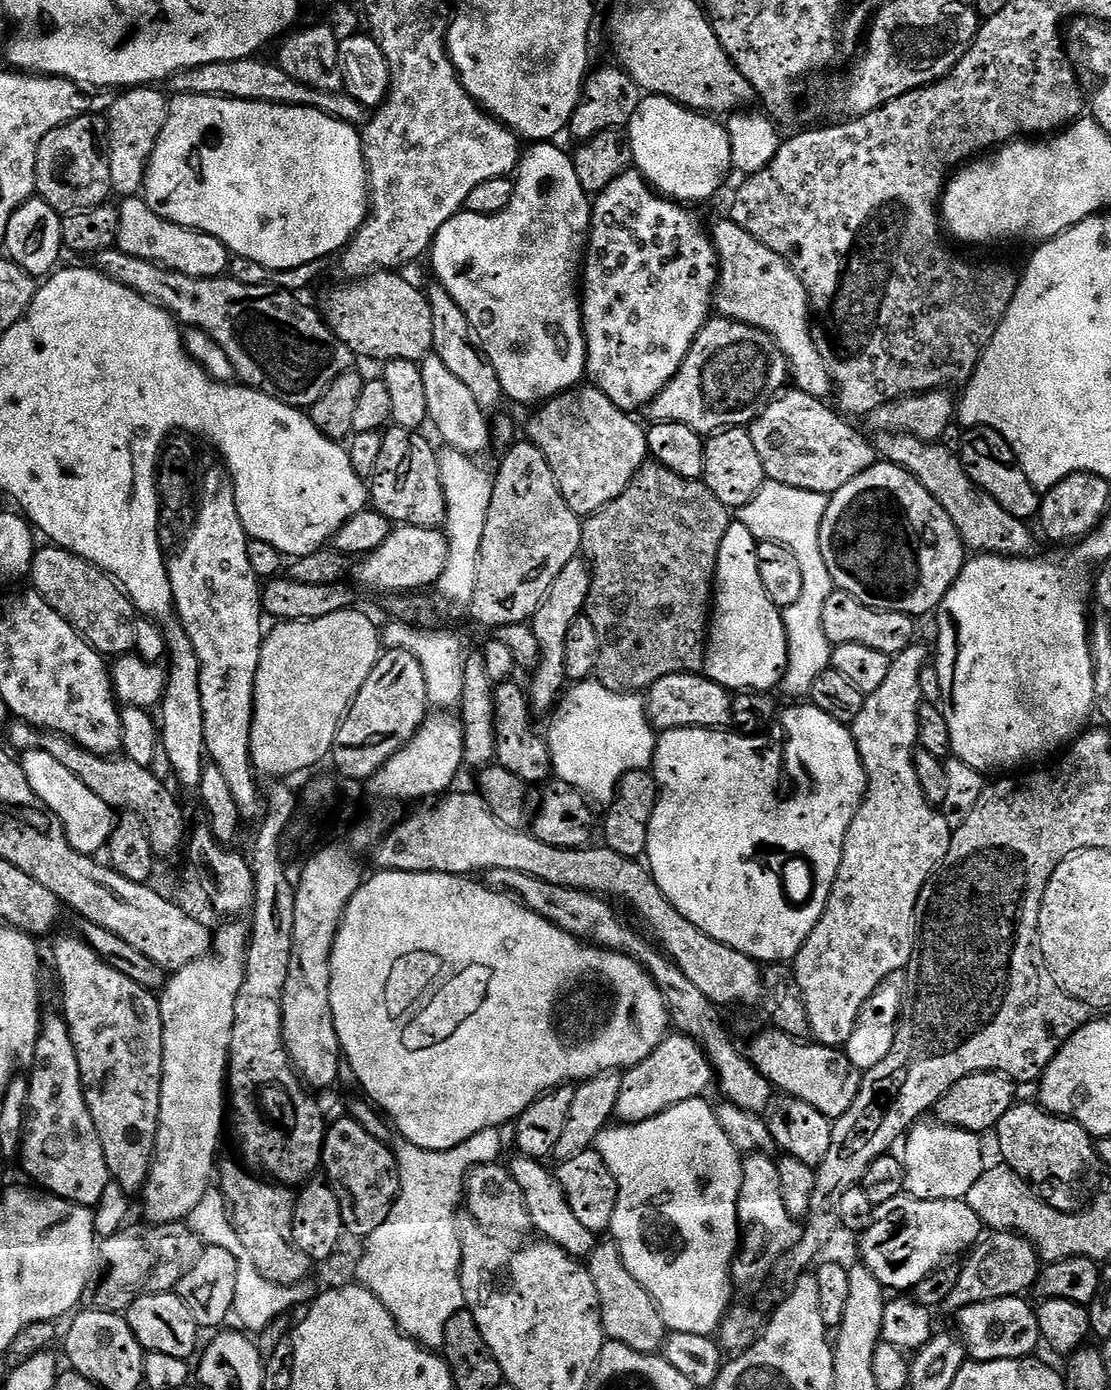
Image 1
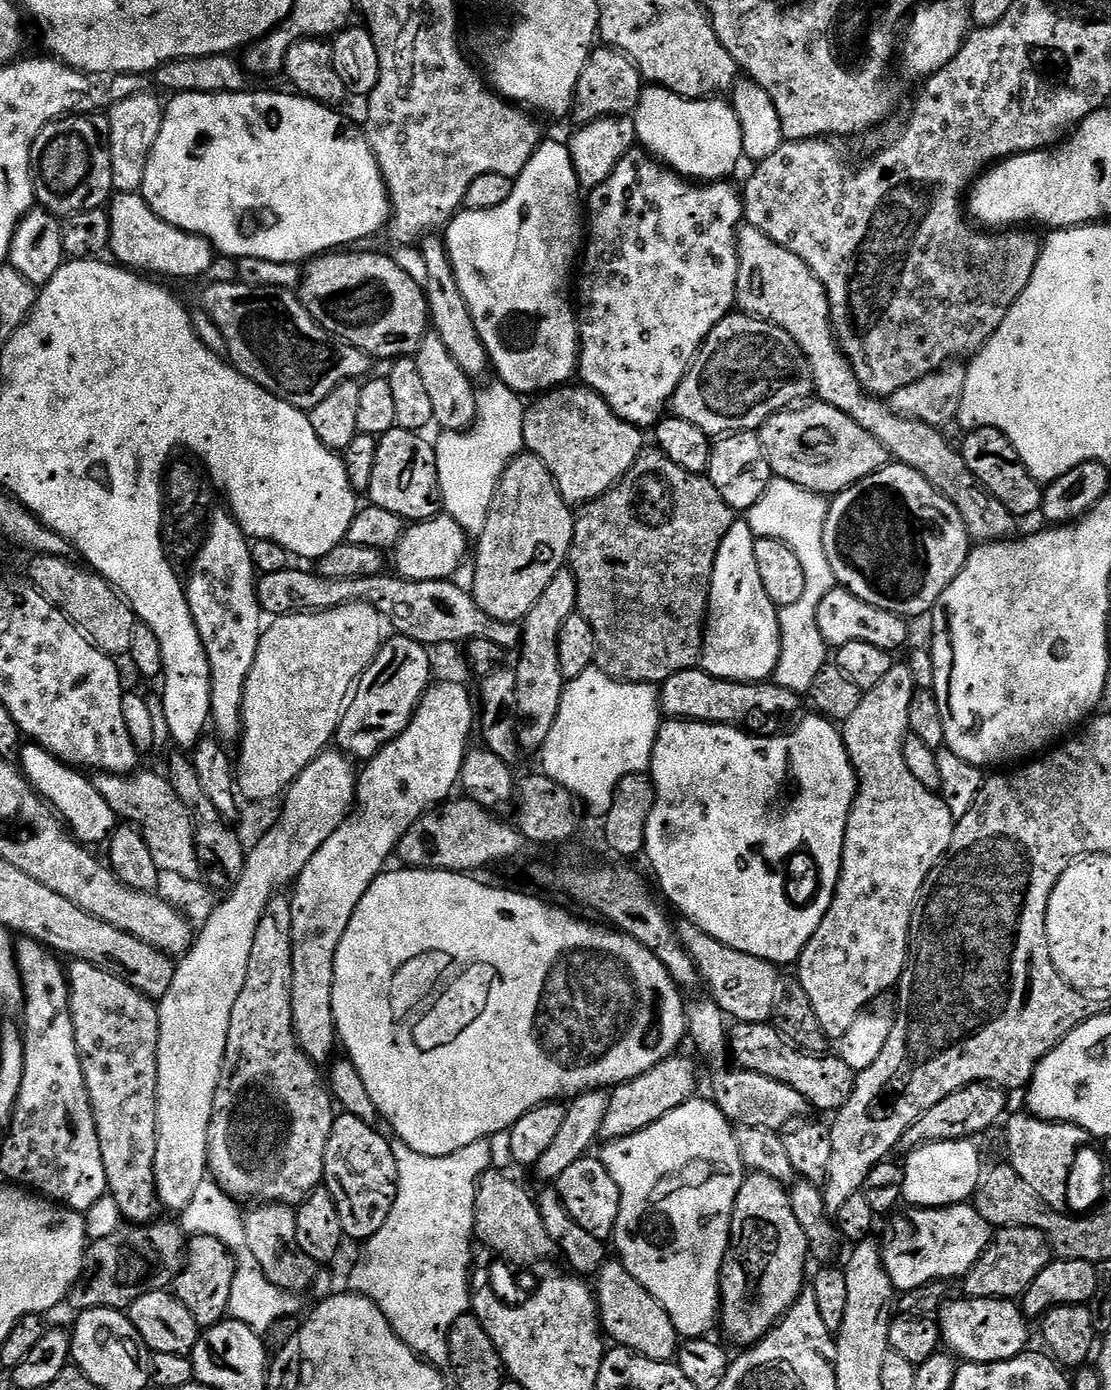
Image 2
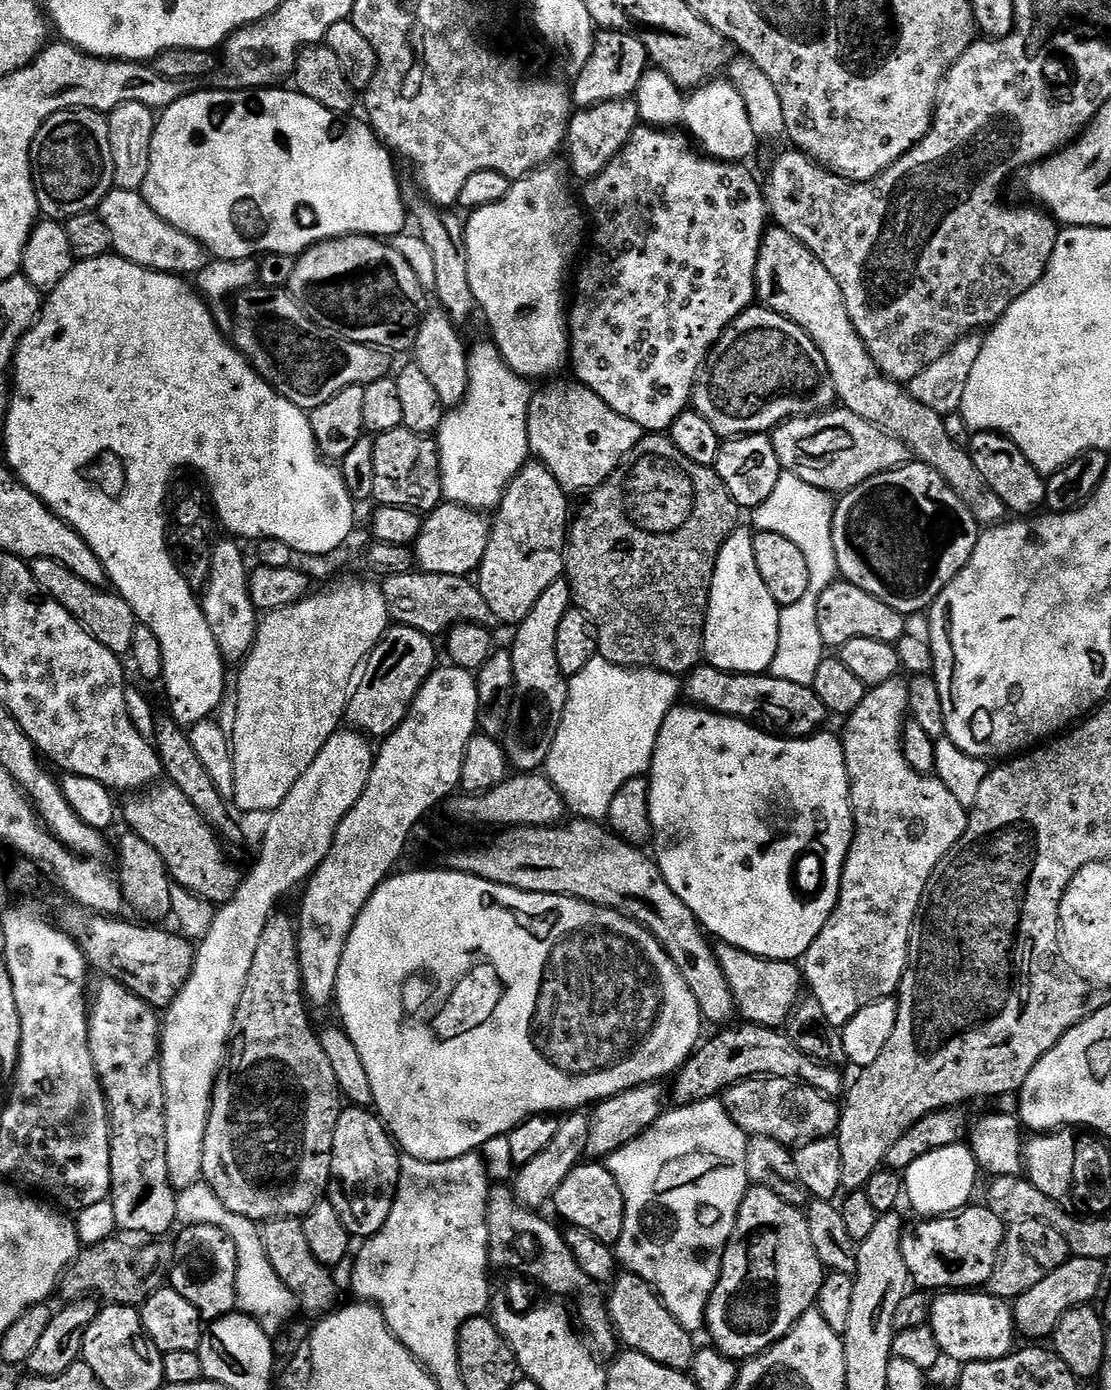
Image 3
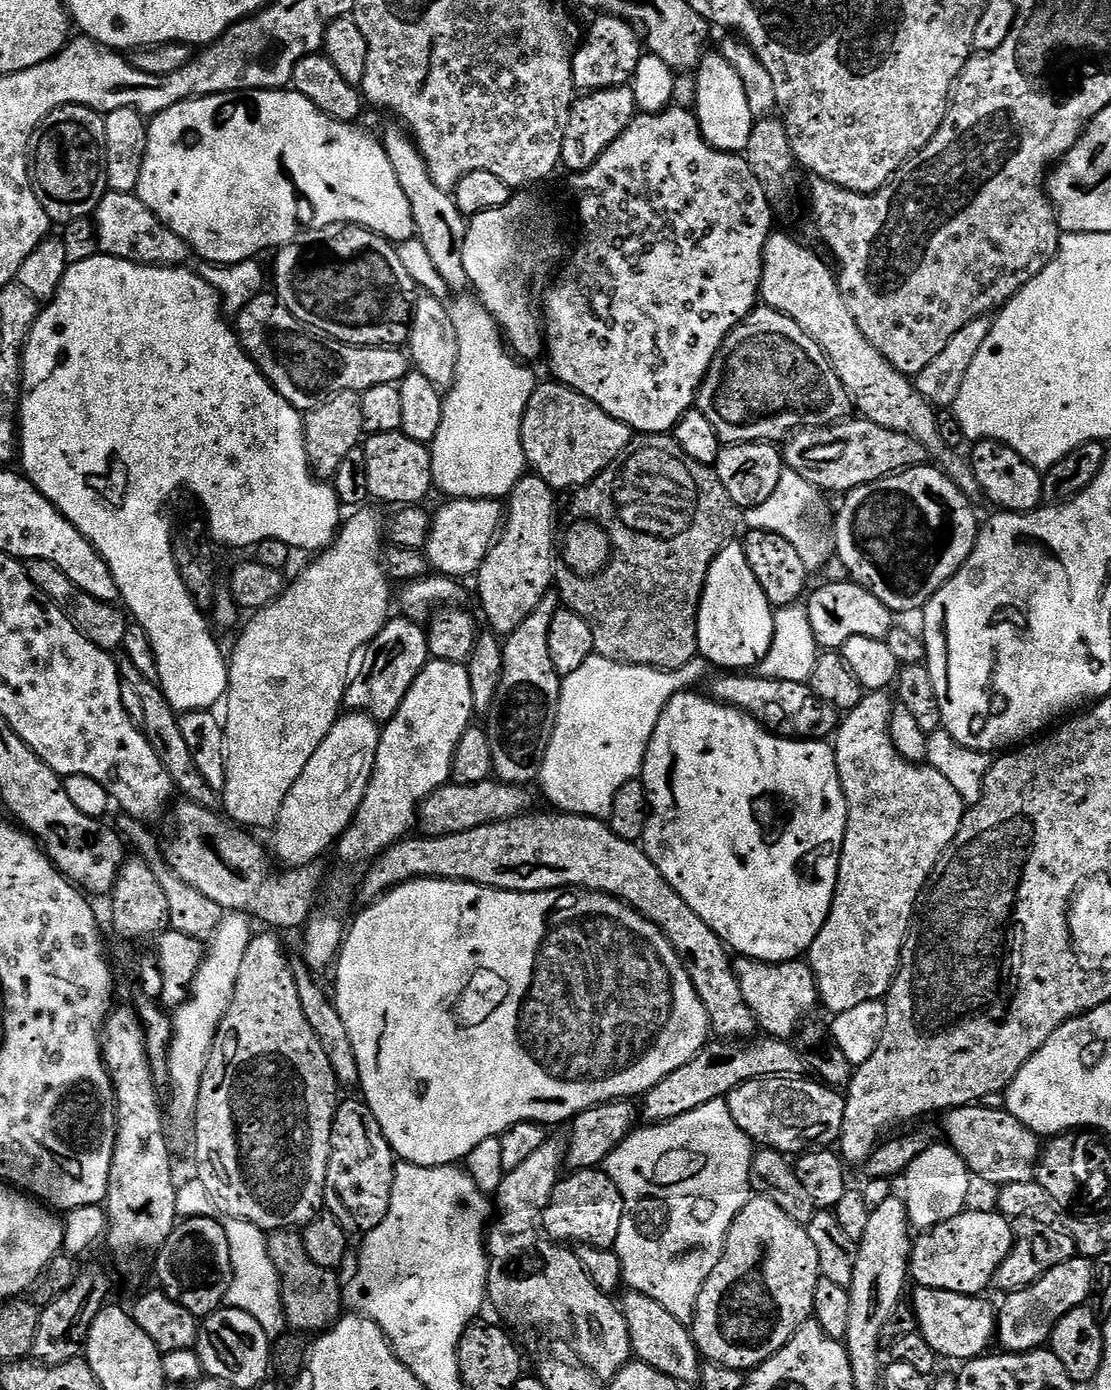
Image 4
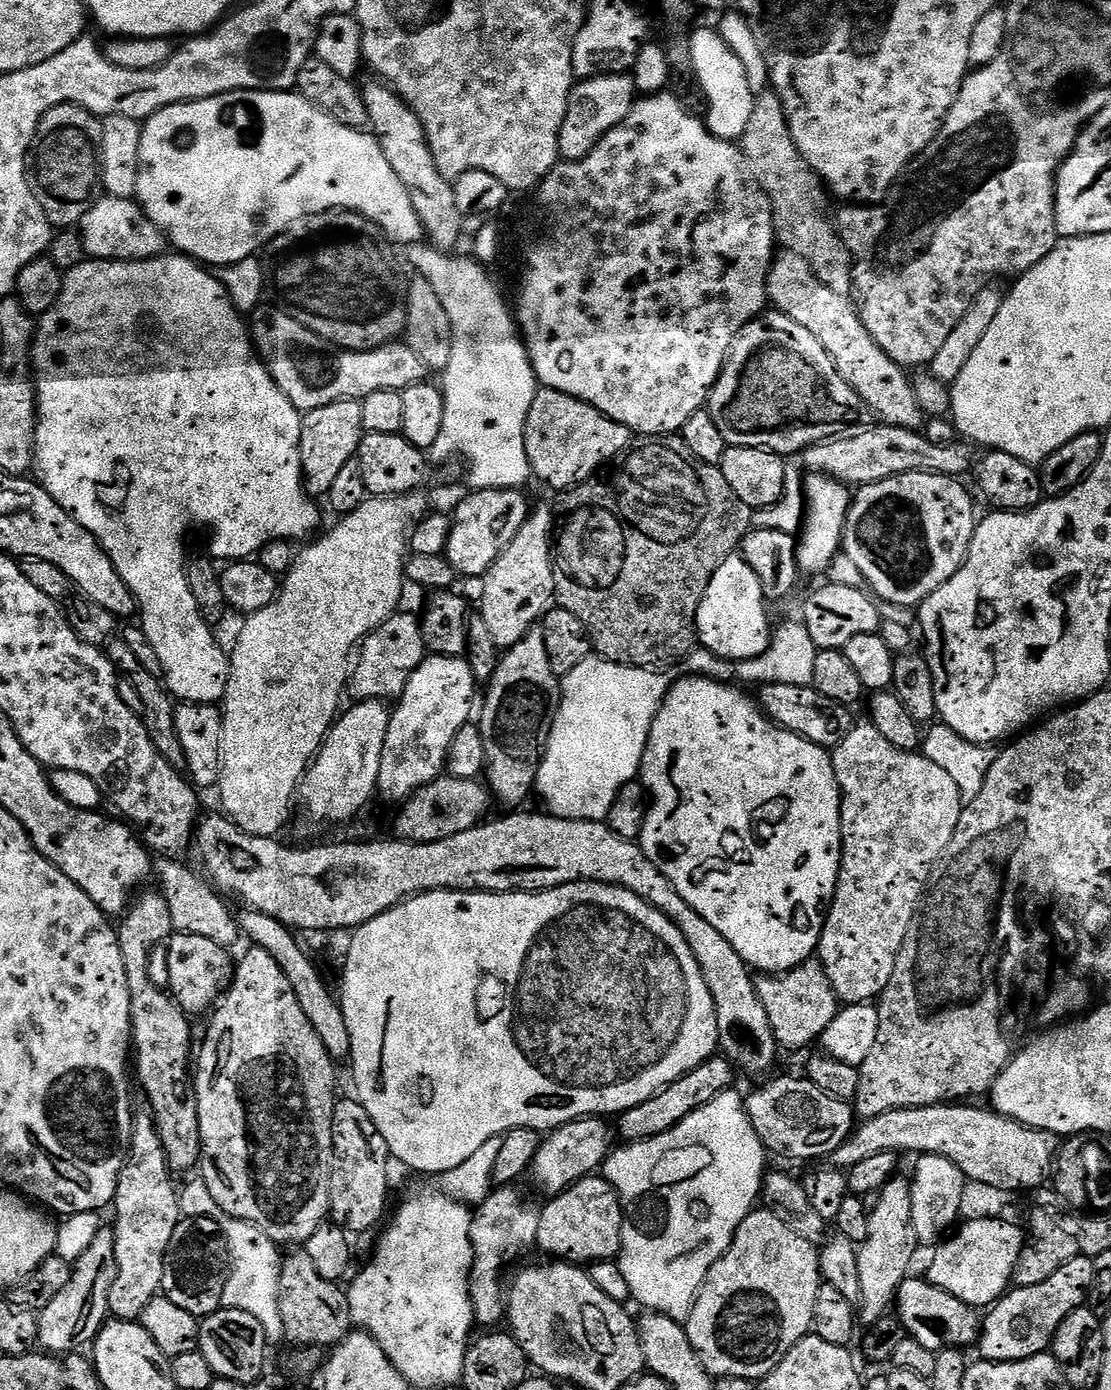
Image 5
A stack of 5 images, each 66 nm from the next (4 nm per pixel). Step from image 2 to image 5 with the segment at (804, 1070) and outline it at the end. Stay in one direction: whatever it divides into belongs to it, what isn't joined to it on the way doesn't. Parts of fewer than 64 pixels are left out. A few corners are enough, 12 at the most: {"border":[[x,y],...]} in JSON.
{"border":[[717,1054],[646,1102],[619,1113],[619,1139],[666,1134],[733,1087]]}

